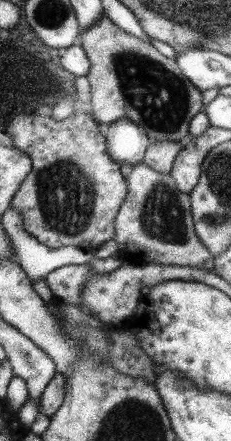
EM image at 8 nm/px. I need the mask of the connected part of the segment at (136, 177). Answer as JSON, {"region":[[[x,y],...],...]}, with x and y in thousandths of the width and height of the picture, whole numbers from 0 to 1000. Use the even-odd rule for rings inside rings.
{"region":[[[593,370],[567,374],[567,388],[537,406],[545,447],[498,492],[485,540],[511,553],[511,578],[532,594],[922,610],[926,580],[870,553],[840,524],[818,442],[775,435],[736,392],[671,390],[632,372]]]}

